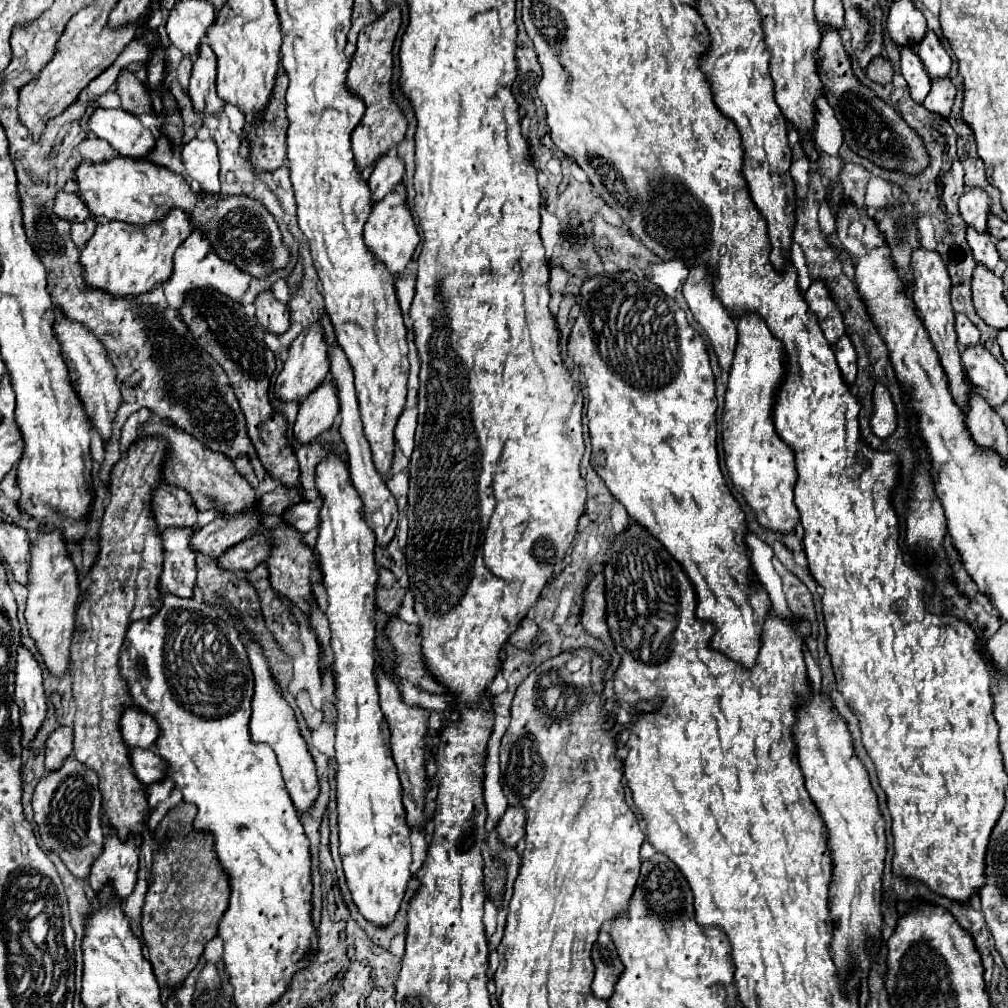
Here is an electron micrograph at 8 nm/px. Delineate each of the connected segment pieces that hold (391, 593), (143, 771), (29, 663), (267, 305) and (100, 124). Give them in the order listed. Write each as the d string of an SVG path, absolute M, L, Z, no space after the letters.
M389 573L389 577L385 577L385 579L379 581L379 593L377 593L377 605L379 605L379 609L385 615L389 615L389 617L397 615L399 607L403 605L405 593L407 593L407 589L403 589L399 585L397 577L393 573Z
M131 749L131 763L137 779L145 785L153 785L167 775L167 763L153 749Z
M19 647L17 651L17 681L15 681L15 703L21 709L21 745L23 749L31 747L35 733L41 729L43 719L47 715L47 703L43 693L41 669L35 657L25 649Z
M265 291L255 301L257 321L275 335L281 335L289 329L289 307L273 297L271 291Z
M95 109L89 119L89 129L123 157L145 159L155 149L153 133L145 129L135 115L123 109Z

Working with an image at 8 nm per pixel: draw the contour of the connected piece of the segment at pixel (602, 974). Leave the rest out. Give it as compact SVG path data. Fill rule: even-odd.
M601 931L593 949L593 963L595 963L595 979L593 979L593 993L601 999L609 999L613 995L613 987L617 977L623 973L623 965L617 957L617 949L609 937L609 933Z

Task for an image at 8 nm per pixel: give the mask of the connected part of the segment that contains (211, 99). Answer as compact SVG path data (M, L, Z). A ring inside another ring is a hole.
M203 45L193 65L191 83L187 89L195 113L219 115L223 111L225 103L219 101L219 95L215 93L215 75L217 75L217 57L209 45Z

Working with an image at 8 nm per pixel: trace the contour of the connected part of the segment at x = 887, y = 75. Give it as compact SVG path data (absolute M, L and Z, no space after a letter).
M877 57L875 61L871 61L871 65L867 65L865 69L867 77L879 85L889 85L893 79L893 67L885 57Z

